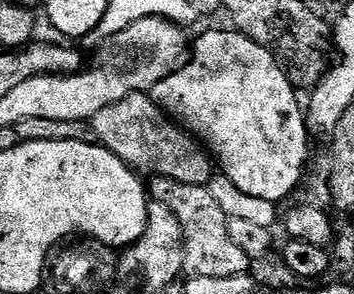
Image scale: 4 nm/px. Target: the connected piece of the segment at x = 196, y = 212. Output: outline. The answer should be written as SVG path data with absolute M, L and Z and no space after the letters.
M152 177L149 182L149 194L154 201L165 204L165 208L170 208L181 224L183 274L187 278L241 276L252 269L250 266L253 266L253 259L245 256L245 252L241 252L241 248L233 244L233 236L229 236L228 218L207 186L181 184L177 180Z

